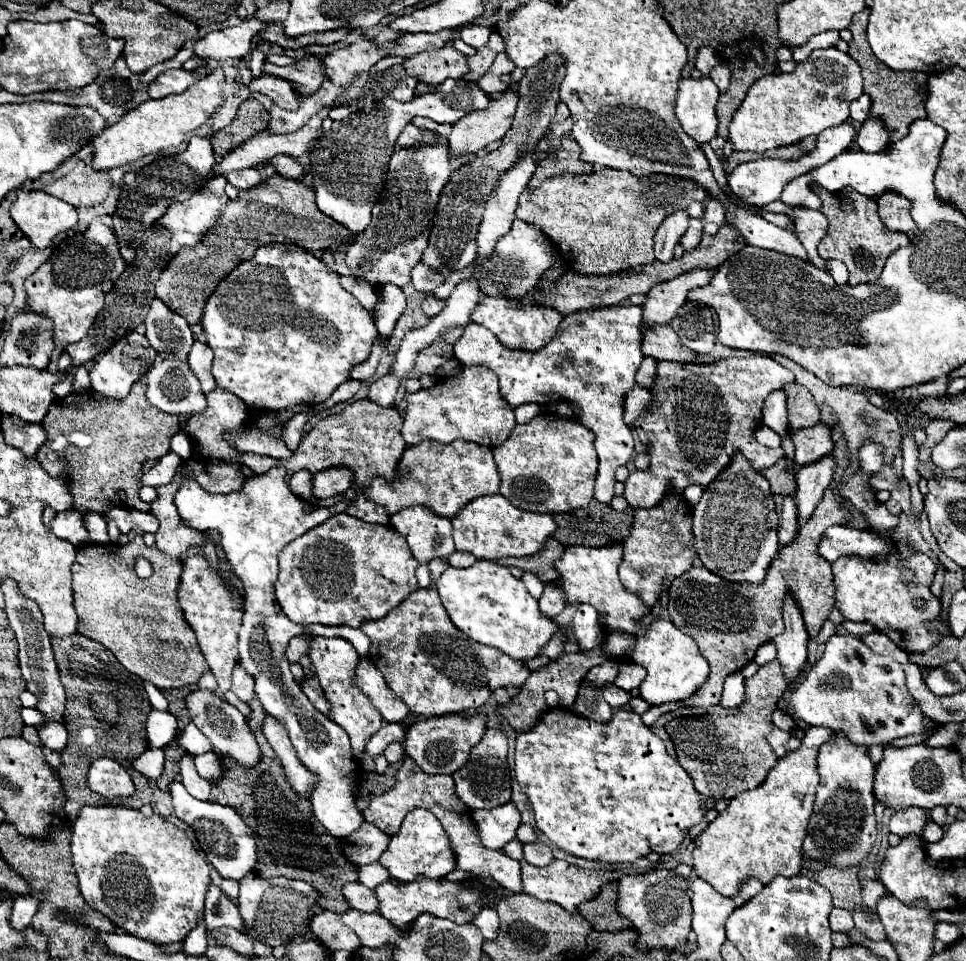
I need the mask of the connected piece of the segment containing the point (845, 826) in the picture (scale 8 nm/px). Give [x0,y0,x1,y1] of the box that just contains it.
[804,732,876,868]

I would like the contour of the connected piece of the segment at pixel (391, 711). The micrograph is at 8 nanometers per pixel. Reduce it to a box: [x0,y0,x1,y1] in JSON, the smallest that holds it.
[356,658,410,724]

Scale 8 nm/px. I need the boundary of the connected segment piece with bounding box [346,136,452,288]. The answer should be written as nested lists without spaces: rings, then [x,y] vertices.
[[[438,136],[436,144],[402,148],[392,154],[384,190],[372,208],[372,220],[368,228],[348,246],[346,266],[350,268],[350,276],[366,280],[374,288],[382,288],[384,284],[402,288],[410,282],[410,270],[420,262],[422,252],[428,246],[432,210],[436,210],[440,190],[448,184],[450,174],[452,164],[448,138],[444,136]]]

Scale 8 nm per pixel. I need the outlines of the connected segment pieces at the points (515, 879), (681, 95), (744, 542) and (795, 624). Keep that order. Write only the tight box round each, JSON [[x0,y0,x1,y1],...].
[[364,756,522,892],[674,78,720,144],[692,454,780,584],[774,594,808,678]]

